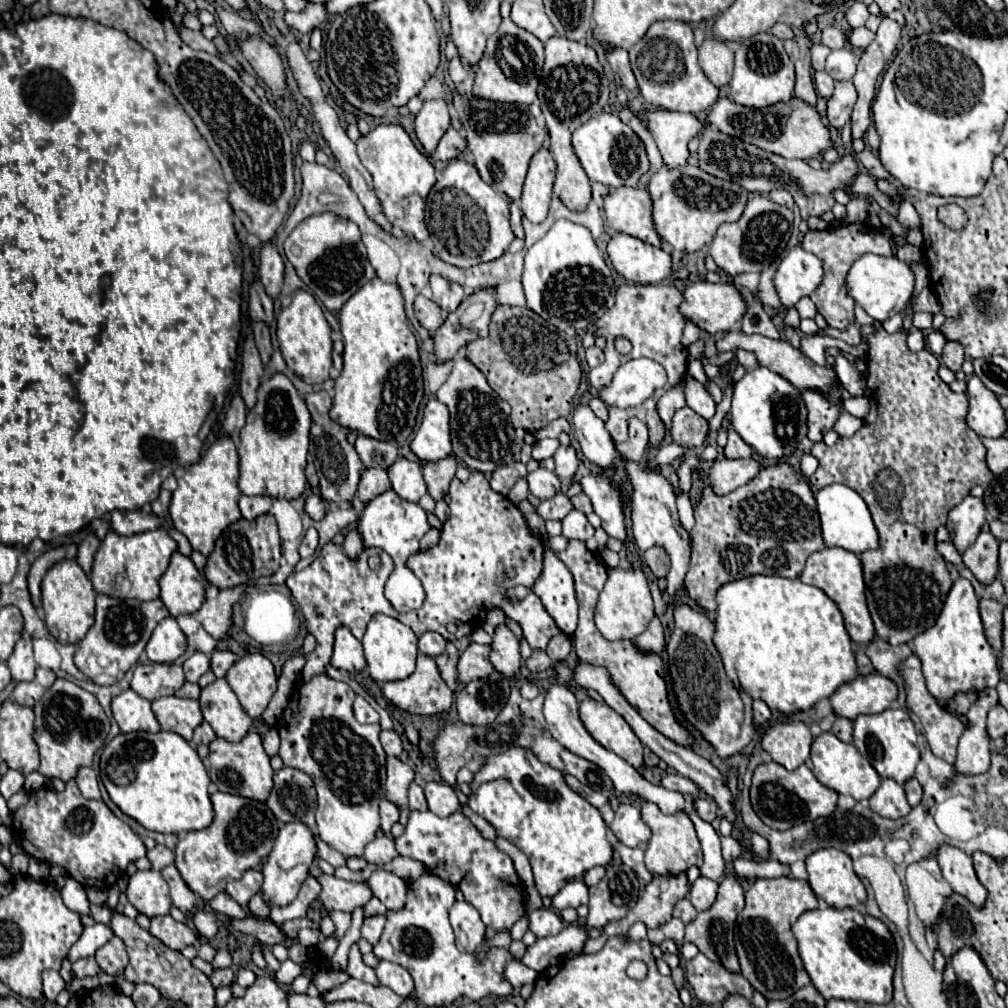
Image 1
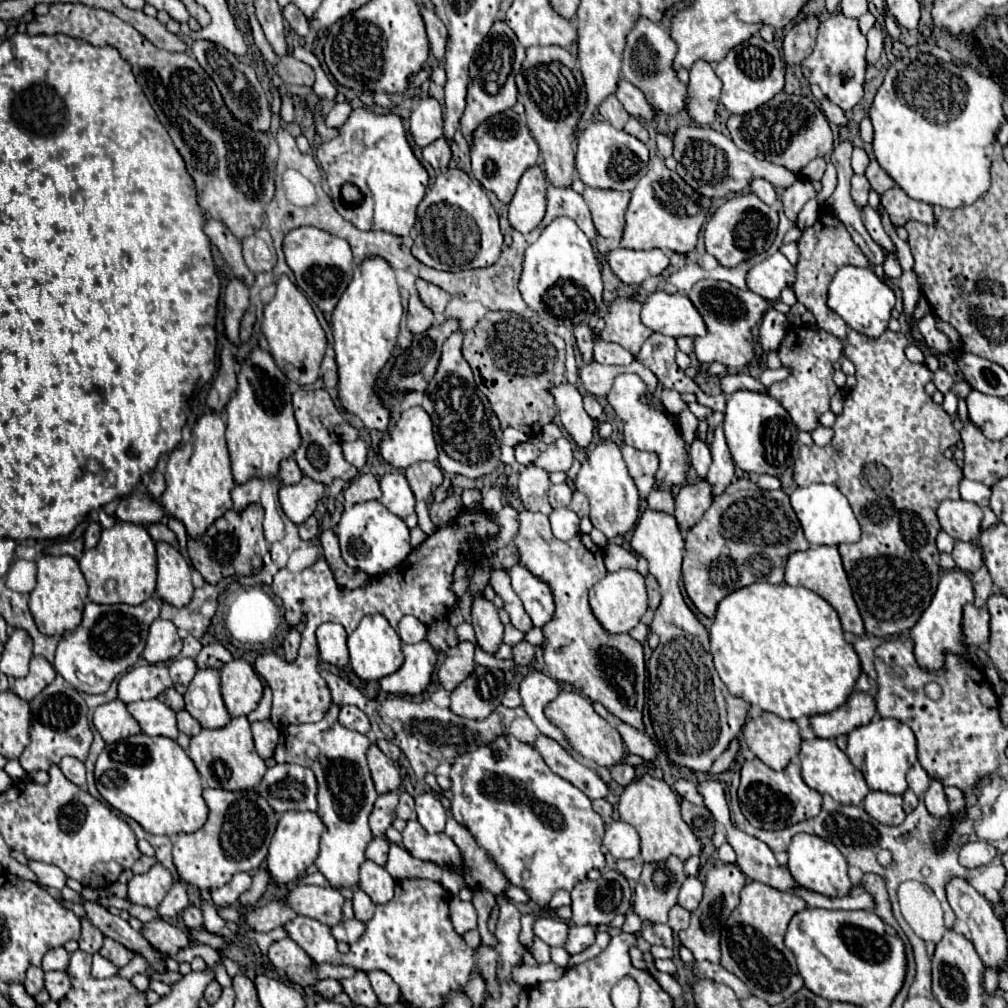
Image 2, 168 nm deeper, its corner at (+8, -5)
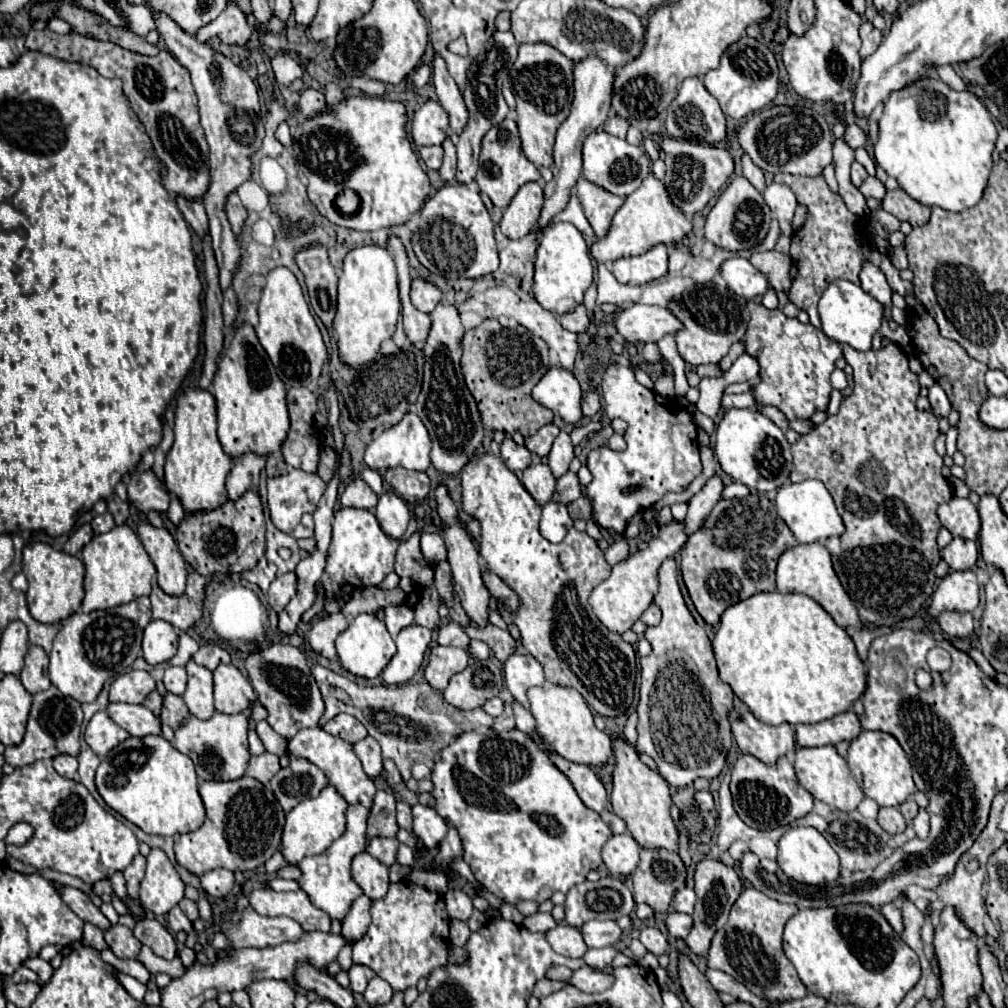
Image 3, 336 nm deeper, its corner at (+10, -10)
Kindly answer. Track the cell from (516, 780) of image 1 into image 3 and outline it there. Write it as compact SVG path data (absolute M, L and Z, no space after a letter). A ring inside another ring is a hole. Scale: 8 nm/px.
M518 728L508 732L464 732L452 744L440 750L432 768L434 810L452 822L462 838L464 860L472 868L474 878L494 896L518 904L520 900L544 902L554 892L568 892L586 880L590 870L602 864L600 850L612 836L602 818L584 806L572 782L556 768L550 756Z

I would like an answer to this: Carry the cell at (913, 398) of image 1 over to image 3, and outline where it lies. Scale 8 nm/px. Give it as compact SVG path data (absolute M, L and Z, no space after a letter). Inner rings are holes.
M844 344L842 350L846 362L854 368L854 394L842 400L838 414L830 414L822 424L814 426L808 434L802 434L792 446L794 468L790 480L816 478L826 484L846 526L840 536L824 540L824 546L832 554L834 570L858 608L864 626L894 626L916 616L934 592L934 568L940 562L936 534L942 528L936 508L940 502L952 498L952 488L940 474L942 456L934 448L934 442L940 436L938 418L930 410L916 410L920 384L918 376L908 370L904 352L896 344L866 352L846 348ZM834 454L840 454L840 460L834 460Z

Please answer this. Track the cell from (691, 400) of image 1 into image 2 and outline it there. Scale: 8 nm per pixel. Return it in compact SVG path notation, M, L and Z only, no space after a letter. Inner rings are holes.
M696 437L694 439L694 443L690 447L690 459L692 459L692 467L696 469L698 477L704 479L706 477L706 471L710 467L712 457L710 457L710 449L706 447L706 443L704 443L702 437Z

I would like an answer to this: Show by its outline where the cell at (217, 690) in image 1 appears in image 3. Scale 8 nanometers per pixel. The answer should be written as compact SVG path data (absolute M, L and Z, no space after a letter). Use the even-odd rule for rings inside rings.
M188 660L188 664L184 668L188 674L188 686L186 686L186 694L182 698L184 698L190 714L206 720L214 714L212 672L208 668L202 668L194 660Z

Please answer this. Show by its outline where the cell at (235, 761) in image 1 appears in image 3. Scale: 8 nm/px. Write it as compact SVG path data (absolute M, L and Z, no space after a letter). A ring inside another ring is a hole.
M214 712L208 720L200 720L188 714L178 728L174 730L174 746L192 758L196 766L196 774L202 780L236 780L244 776L246 764L250 760L248 744L248 718L244 714L222 714Z

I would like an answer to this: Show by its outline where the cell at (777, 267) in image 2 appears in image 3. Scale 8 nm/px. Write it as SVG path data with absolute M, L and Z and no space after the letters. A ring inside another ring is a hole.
M734 256L728 258L720 264L720 276L724 278L724 282L728 284L728 288L738 294L744 296L746 300L764 294L768 290L768 280L762 272L758 272L746 258L742 256Z

